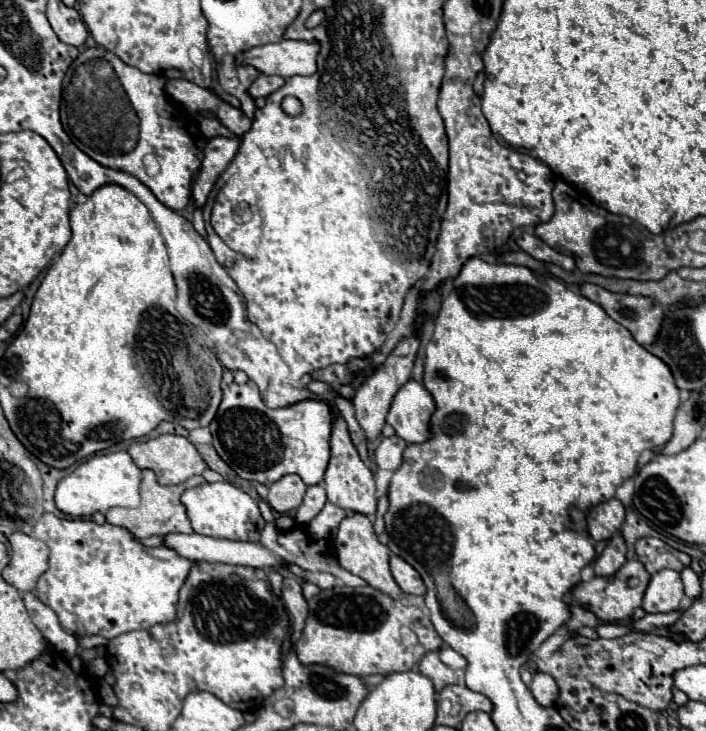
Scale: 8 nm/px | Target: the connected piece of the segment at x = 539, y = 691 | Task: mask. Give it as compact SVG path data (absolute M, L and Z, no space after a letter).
M536 673L530 683L530 693L544 707L553 706L558 699L559 689L556 681L548 673Z

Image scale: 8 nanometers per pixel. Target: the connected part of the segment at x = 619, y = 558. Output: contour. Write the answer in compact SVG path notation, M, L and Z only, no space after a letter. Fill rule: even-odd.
M614 535L608 541L602 555L596 559L594 571L596 575L614 575L614 571L618 571L618 567L622 567L624 561L626 561L626 541L622 535Z

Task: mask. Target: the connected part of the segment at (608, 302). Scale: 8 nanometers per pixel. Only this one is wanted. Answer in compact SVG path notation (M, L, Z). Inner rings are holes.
M584 283L580 293L586 299L596 301L614 321L624 325L642 347L648 349L650 343L654 343L654 335L658 335L662 323L662 309L654 305L652 299L610 293L592 283Z

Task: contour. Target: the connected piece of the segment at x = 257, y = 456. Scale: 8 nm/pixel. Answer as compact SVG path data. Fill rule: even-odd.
M254 381L244 385L230 383L218 409L218 417L210 423L214 449L232 467L238 477L270 485L284 475L300 475L304 485L318 485L330 459L330 431L334 413L324 401L308 399L282 409L270 409L262 403Z

